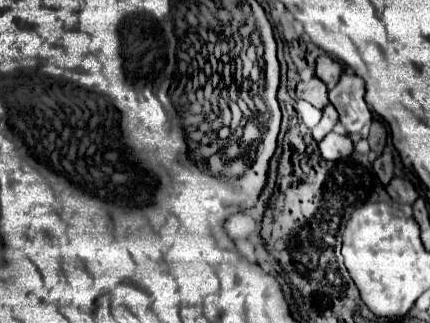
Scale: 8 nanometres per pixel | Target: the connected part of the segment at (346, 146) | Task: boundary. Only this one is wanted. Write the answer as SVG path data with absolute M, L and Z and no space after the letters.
M329 132L321 142L319 142L319 152L325 160L339 160L345 158L353 152L353 142L349 136L341 136L335 132Z

